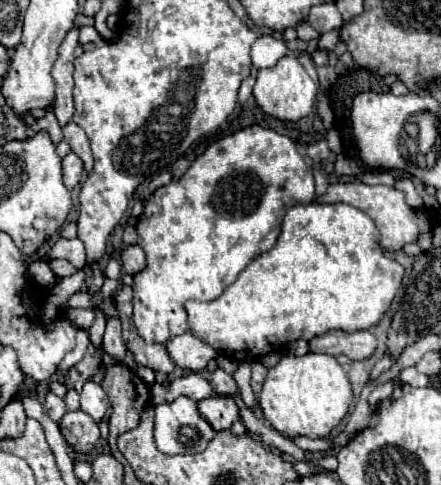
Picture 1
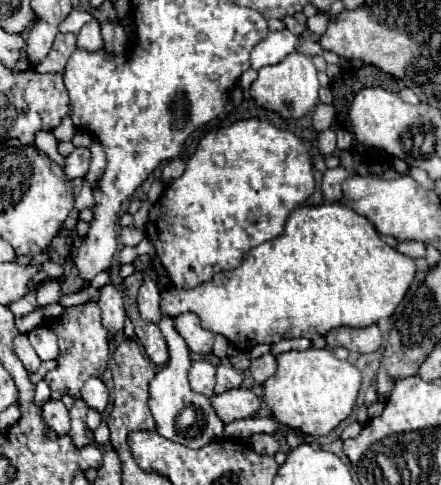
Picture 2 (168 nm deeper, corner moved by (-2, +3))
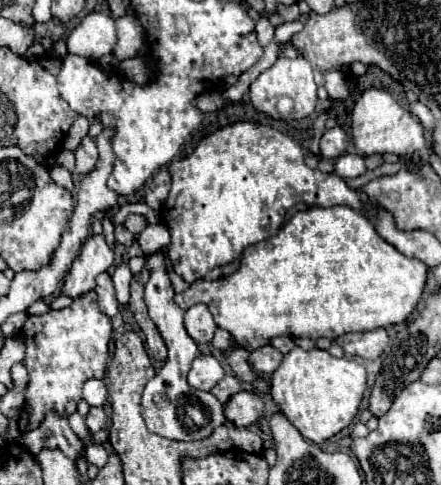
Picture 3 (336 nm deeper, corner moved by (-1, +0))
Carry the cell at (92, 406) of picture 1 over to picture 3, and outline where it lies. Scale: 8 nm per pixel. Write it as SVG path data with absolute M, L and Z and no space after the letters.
M88 379L82 389L82 399L90 407L102 407L106 403L106 385L100 379Z

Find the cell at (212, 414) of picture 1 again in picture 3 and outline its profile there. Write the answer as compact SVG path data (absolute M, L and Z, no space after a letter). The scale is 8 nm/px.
M240 391L224 403L224 415L228 421L232 421L236 427L248 427L260 419L264 411L264 403L256 393Z

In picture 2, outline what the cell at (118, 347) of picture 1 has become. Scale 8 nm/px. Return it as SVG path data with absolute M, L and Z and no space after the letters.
M107 284L99 290L99 300L97 300L99 308L101 308L101 318L103 318L103 326L111 332L123 330L123 320L125 320L125 308L123 308L123 294L113 286Z

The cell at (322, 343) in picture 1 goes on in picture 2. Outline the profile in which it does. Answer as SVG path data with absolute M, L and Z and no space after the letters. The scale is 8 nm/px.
M369 326L369 328L335 328L327 336L327 348L337 348L343 346L351 352L375 352L379 350L383 336L379 326Z

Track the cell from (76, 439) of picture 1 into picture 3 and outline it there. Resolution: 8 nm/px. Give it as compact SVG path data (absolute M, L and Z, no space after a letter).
M90 407L88 415L84 419L86 419L86 427L90 429L90 433L96 433L106 427L106 413L102 407Z

